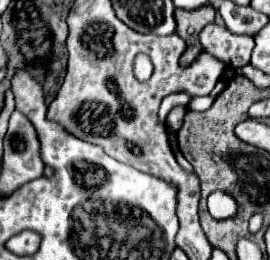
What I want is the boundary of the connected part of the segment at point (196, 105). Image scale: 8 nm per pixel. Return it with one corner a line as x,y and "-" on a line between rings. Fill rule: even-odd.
206,95
206,97
192,97
190,103
188,103
188,109
202,113
202,111
210,109
210,105
212,105
212,97
210,95

